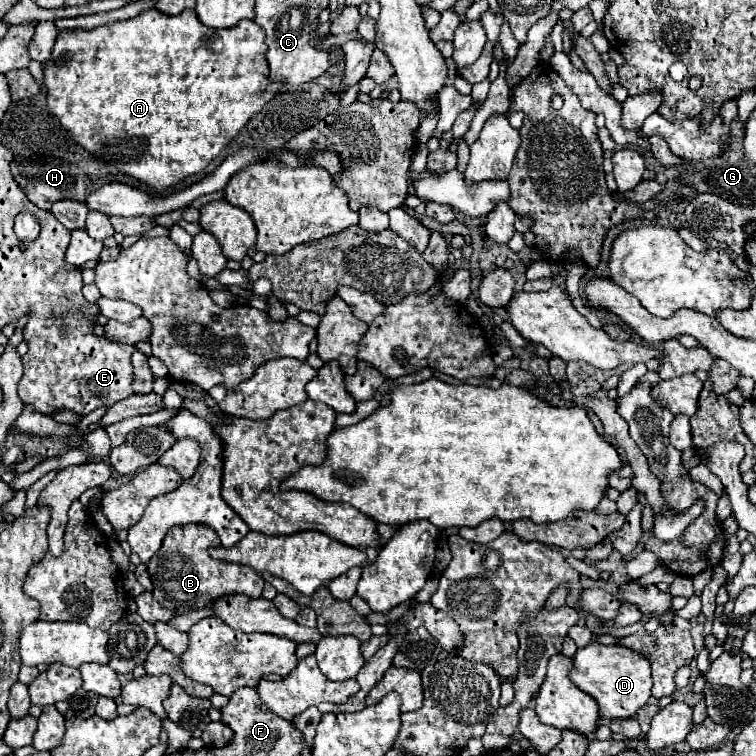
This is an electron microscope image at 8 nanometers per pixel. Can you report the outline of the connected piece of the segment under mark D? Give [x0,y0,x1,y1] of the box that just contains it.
[568,643,652,719]

